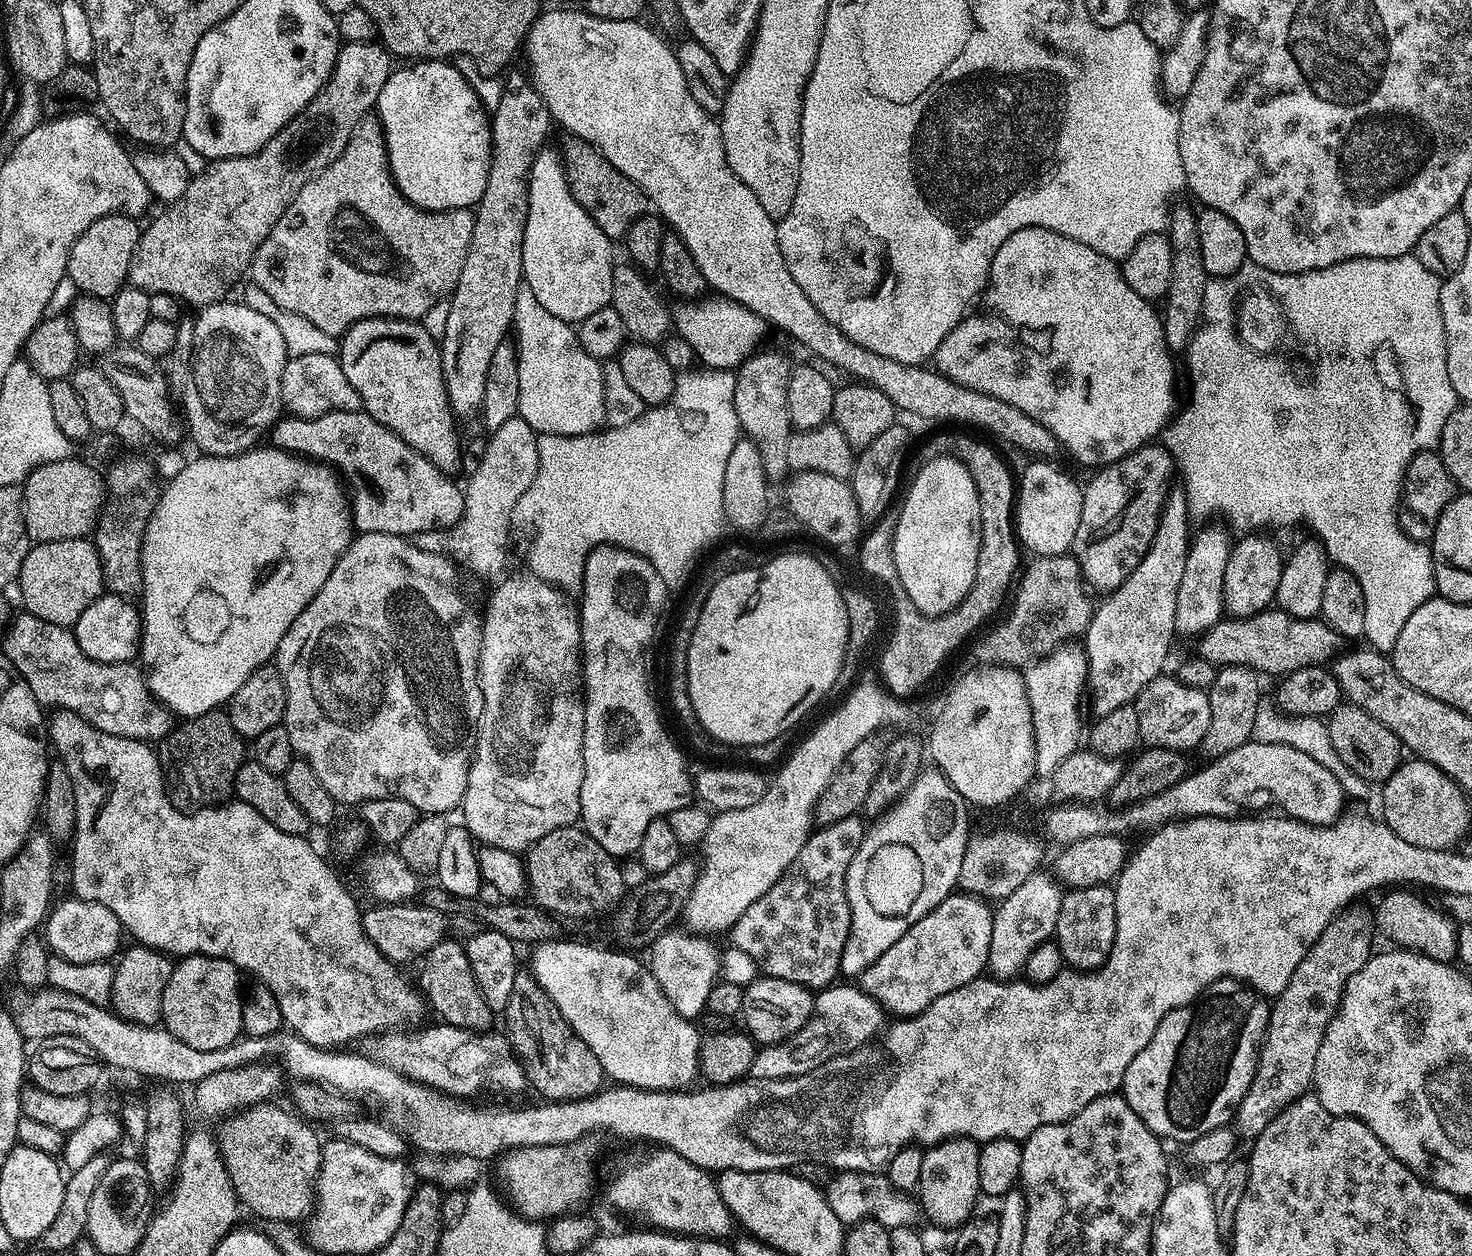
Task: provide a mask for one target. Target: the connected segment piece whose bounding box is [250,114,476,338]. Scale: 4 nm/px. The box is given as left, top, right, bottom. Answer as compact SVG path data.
M369 114L358 122L350 142L344 147L344 152L336 160L332 160L321 172L317 172L312 179L307 180L296 191L296 196L288 203L288 209L278 218L274 230L258 246L258 250L252 259L250 280L256 283L274 298L274 302L284 311L292 311L312 322L325 334L334 337L343 337L350 325L357 320L374 320L377 318L391 318L394 320L419 321L436 304L445 298L451 297L458 282L458 274L462 274L462 265L466 262L466 254L470 250L470 238L474 238L475 215L469 209L455 208L445 212L431 212L425 208L414 206L398 190L398 186L392 177L392 171L388 165L388 147L384 141L384 126L375 115Z

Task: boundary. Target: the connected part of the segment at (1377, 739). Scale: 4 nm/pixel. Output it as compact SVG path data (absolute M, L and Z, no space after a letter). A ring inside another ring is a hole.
M1342 702L1333 712L1328 713L1326 723L1331 739L1331 745L1337 750L1338 755L1350 770L1371 782L1383 782L1397 772L1402 763L1402 745L1400 739L1374 714L1366 714L1356 704Z

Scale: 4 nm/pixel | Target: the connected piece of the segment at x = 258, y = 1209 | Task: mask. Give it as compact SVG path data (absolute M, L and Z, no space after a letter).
M276 1102L241 1107L225 1119L229 1120L224 1124L224 1137L218 1140L220 1157L224 1160L228 1176L232 1180L237 1201L247 1211L249 1208L254 1215L261 1216L264 1222L296 1222L300 1215L303 1217L309 1211L313 1182L320 1173L322 1140L316 1137L316 1132L312 1129L315 1127L307 1119L301 1118L295 1111L292 1112L279 1108Z

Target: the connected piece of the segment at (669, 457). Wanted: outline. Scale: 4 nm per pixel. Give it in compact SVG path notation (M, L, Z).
M701 367L700 372L694 371L681 371L676 376L672 396L664 404L649 407L640 417L624 426L617 428L608 426L603 430L587 432L581 436L541 435L539 437L537 442L538 470L534 482L531 482L530 488L522 494L522 498L518 500L512 512L512 519L517 525L520 523L532 528L532 545L528 548L527 568L531 575L536 576L539 580L544 580L547 584L553 584L569 598L579 597L584 590L586 558L595 548L600 548L603 544L613 544L615 548L625 548L628 552L646 558L650 562L650 566L654 566L654 570L658 570L658 578L662 578L662 582L670 590L689 587L690 581L693 579L692 567L695 566L696 559L719 538L720 531L726 528L724 507L722 506L722 478L726 474L726 462L730 459L730 450L734 450L736 441L742 436L738 414L734 410L735 371L705 367Z

